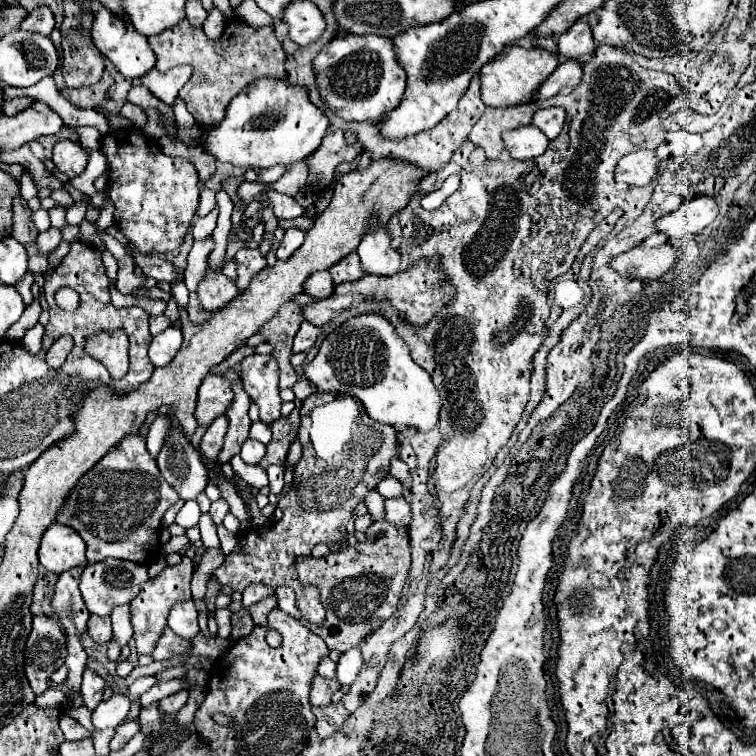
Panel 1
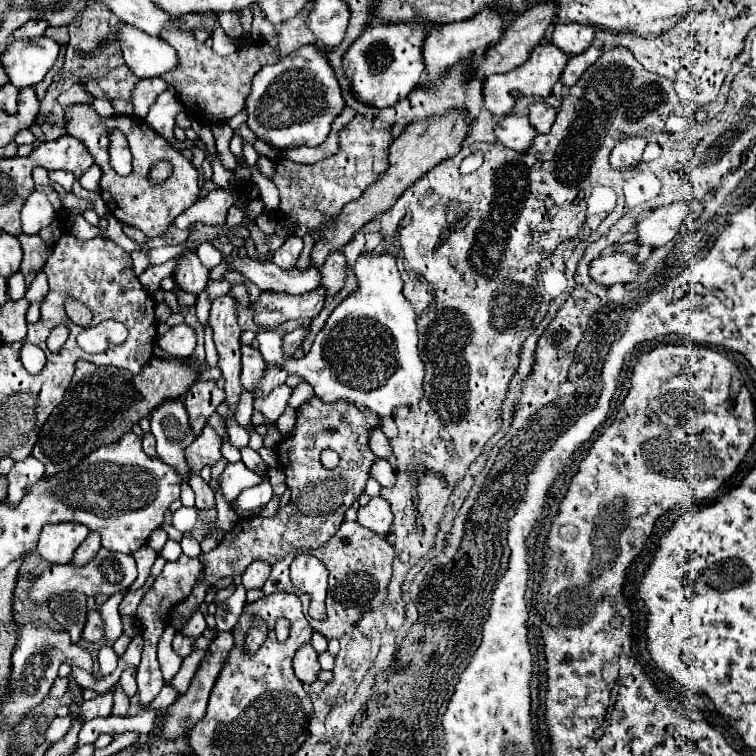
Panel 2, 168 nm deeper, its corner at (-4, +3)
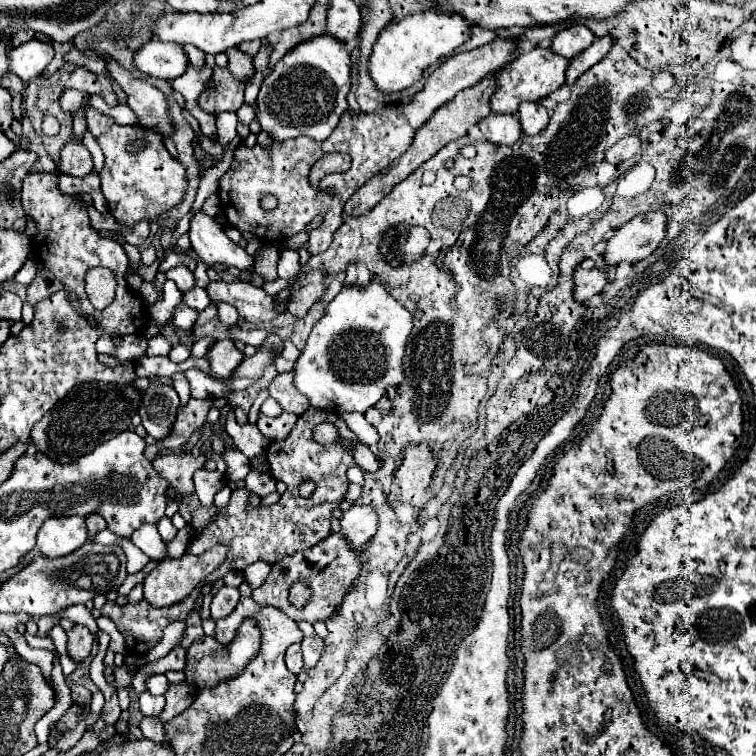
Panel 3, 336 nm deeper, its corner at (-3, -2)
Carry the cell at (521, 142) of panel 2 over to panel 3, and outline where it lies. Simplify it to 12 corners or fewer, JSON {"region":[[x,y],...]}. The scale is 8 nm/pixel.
{"region":[[491,113],[479,123],[495,145],[515,145],[521,123],[515,115]]}

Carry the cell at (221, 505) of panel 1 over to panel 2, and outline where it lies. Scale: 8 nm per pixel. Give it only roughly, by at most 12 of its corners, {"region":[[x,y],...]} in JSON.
{"region":[[244,462],[228,464],[220,480],[228,504],[260,484]]}

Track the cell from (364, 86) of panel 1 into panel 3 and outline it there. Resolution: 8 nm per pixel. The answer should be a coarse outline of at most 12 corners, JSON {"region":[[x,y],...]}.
{"region":[[429,9],[389,23],[367,61],[383,95],[453,55],[471,25]]}

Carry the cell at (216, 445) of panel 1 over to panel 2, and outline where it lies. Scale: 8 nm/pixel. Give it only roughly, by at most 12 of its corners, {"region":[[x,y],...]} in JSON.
{"region":[[210,426],[188,446],[188,468],[200,472],[222,458]]}

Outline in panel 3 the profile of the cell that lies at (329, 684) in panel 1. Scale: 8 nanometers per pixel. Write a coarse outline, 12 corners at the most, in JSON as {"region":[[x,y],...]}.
{"region":[[295,643],[285,653],[287,669],[299,675],[305,667],[301,645]]}

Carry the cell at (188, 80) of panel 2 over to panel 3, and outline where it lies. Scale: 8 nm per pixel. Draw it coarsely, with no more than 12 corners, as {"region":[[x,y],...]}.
{"region":[[215,67],[213,87],[199,95],[209,115],[235,113],[249,79],[229,67]]}

